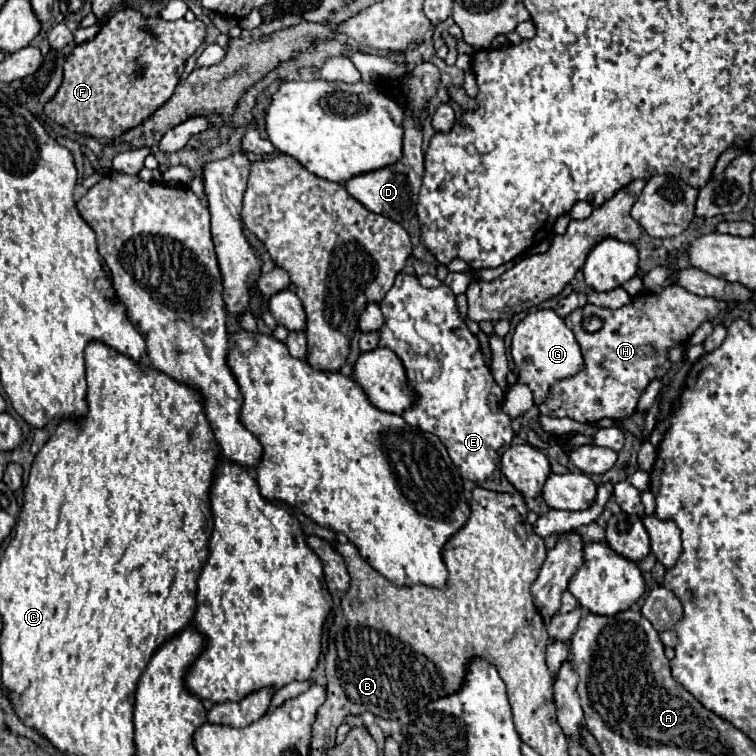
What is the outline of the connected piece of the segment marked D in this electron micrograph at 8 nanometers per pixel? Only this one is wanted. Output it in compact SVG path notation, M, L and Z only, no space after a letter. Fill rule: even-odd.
M390 85L386 87L388 93L398 101L398 105L404 111L404 145L402 145L402 157L392 163L386 165L382 169L376 171L368 171L362 175L354 175L352 179L348 179L344 185L348 189L348 193L358 199L368 211L384 215L392 221L408 221L416 215L416 203L418 203L418 191L422 185L422 173L424 173L424 153L422 153L422 123L428 119L428 109L422 109L420 113L414 111L412 105L408 105L400 95L402 91L398 89L398 85Z

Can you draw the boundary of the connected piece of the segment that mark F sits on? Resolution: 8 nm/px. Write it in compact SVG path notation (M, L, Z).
M122 9L102 25L92 41L76 45L64 63L64 81L44 111L70 131L96 139L116 139L170 99L186 59L202 45L204 37L206 25L200 19L164 21Z

